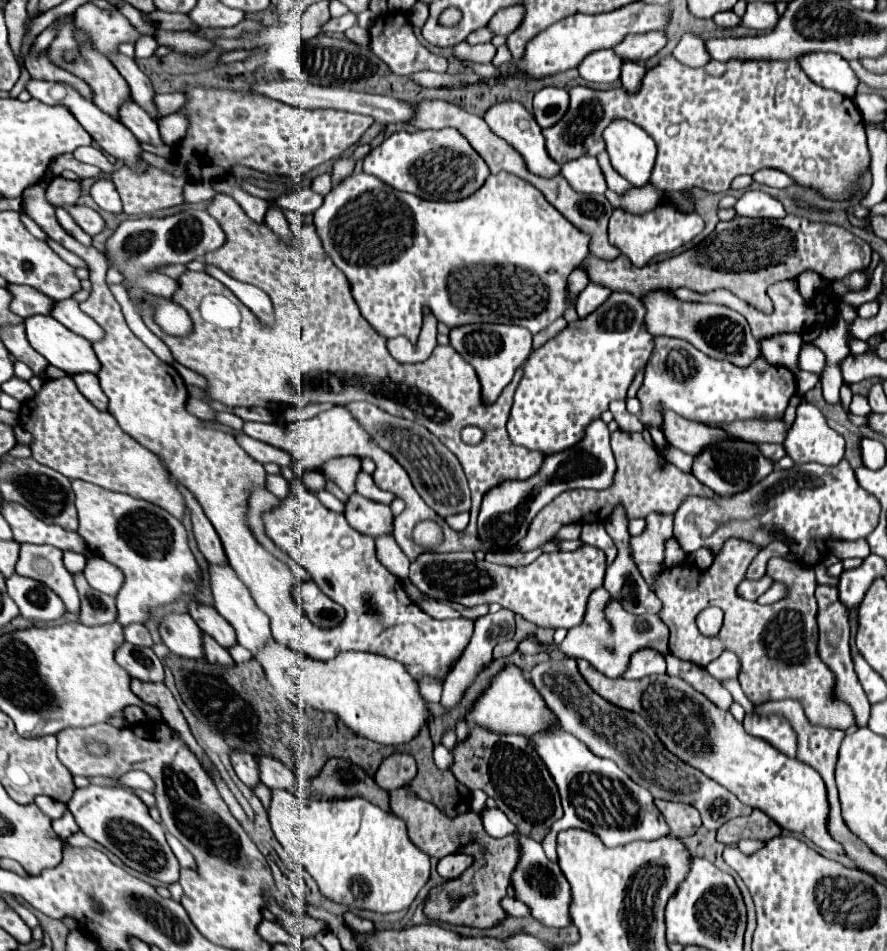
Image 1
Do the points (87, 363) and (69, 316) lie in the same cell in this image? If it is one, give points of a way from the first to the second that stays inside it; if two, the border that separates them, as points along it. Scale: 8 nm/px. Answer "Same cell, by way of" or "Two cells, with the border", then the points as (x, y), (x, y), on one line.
Two cells, with the border (51, 315), (58, 322), (64, 324), (68, 330), (83, 336), (92, 343)

